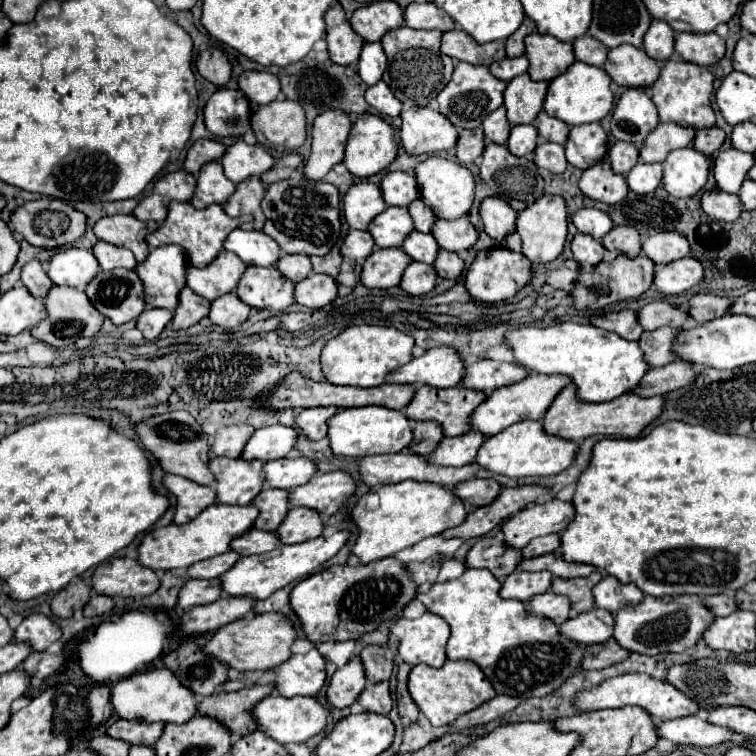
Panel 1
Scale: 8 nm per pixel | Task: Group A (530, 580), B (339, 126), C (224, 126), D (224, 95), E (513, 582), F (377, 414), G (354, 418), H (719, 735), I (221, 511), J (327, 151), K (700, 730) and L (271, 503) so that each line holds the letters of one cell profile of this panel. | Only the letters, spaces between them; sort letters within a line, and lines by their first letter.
A E
B J
C D
F G
H K
I
L

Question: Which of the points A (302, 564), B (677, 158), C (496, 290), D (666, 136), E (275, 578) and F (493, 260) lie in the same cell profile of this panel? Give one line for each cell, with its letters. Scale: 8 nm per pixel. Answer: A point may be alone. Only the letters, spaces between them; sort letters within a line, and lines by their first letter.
A E
B
C F
D

